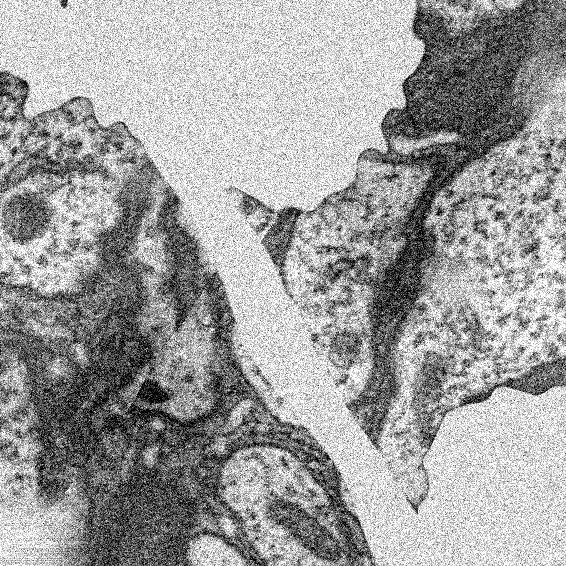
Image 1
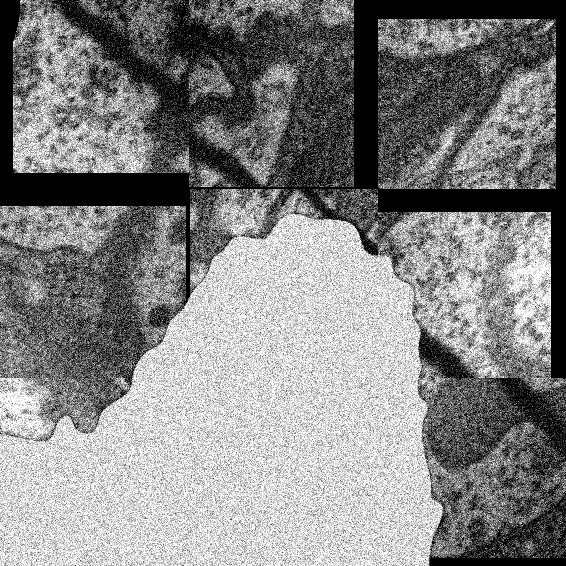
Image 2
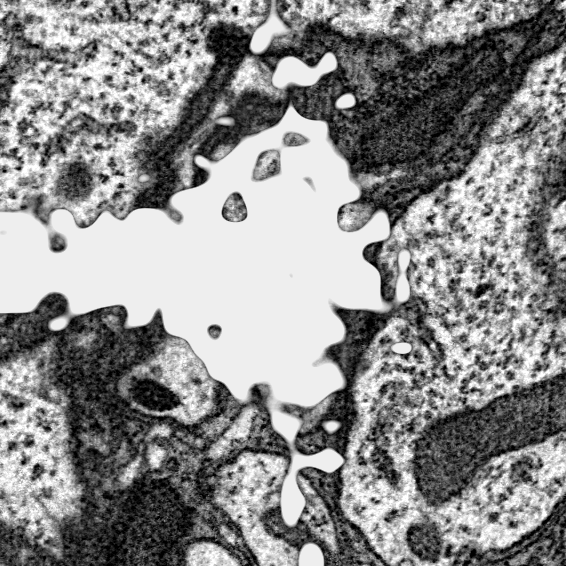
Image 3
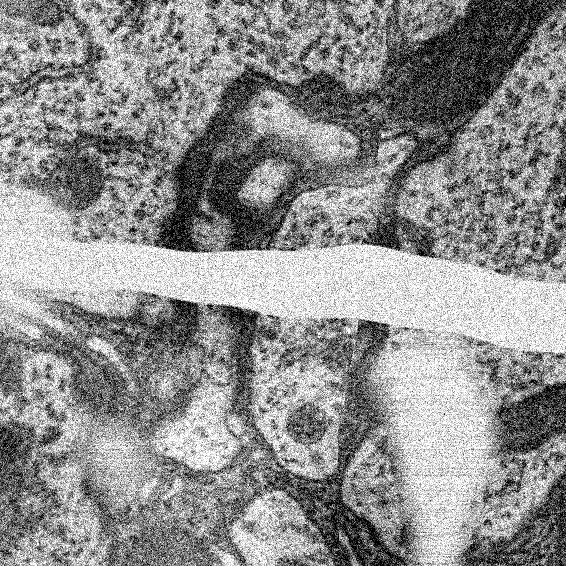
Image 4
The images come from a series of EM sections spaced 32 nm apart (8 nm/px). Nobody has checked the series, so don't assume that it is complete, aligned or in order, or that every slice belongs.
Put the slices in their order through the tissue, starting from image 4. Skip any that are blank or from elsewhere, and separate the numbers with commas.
4, 1, 3, 2

